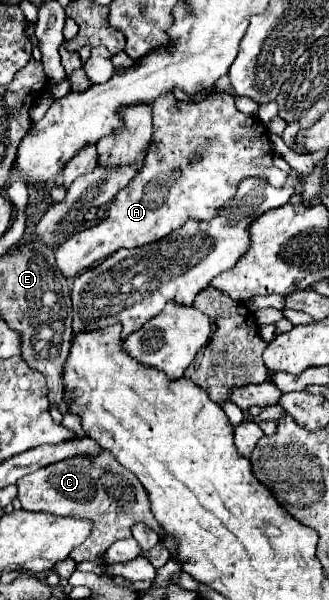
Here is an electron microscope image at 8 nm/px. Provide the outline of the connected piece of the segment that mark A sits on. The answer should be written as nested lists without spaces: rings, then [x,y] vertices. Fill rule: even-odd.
[[[167,92],[153,102],[153,144],[143,170],[115,196],[105,220],[57,248],[57,266],[65,276],[77,276],[119,248],[137,248],[165,238],[189,218],[211,220],[235,196],[237,184],[249,176],[267,180],[275,176],[275,186],[283,186],[287,180],[287,174],[273,166],[269,130],[263,122],[239,112],[231,94],[185,104]]]

